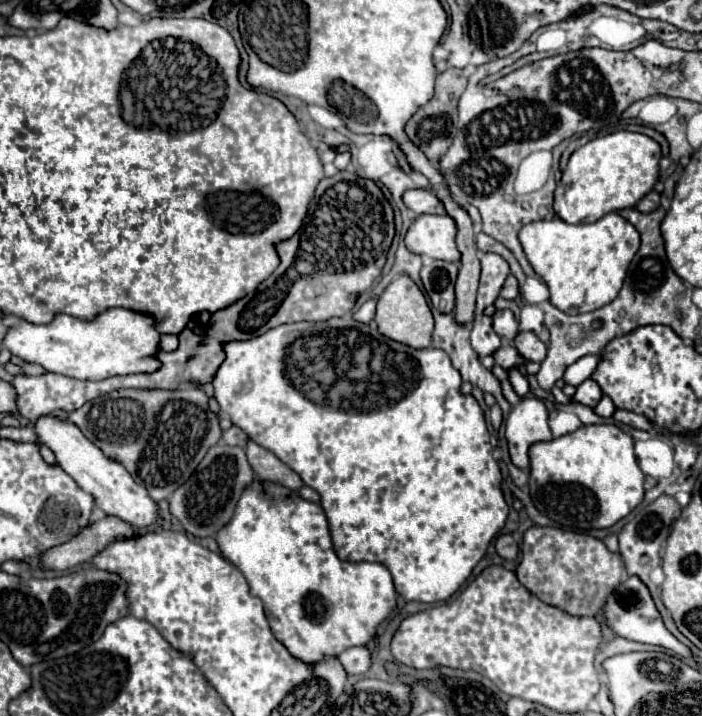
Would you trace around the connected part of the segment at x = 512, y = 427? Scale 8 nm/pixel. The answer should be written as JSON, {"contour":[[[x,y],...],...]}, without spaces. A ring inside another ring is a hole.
{"contour":[[[522,397],[518,405],[512,407],[506,419],[506,441],[510,449],[512,463],[520,469],[530,465],[528,447],[536,441],[550,441],[552,433],[548,427],[548,411],[544,403],[536,397]]]}

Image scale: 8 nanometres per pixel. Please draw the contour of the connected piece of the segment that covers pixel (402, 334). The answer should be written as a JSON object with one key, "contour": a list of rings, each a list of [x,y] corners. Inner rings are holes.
{"contour":[[[402,275],[398,277],[394,283],[390,283],[380,299],[378,299],[378,307],[376,307],[376,323],[380,333],[384,333],[384,337],[392,339],[392,341],[400,341],[402,345],[414,347],[414,349],[426,349],[430,347],[432,341],[432,331],[434,331],[434,319],[432,319],[432,311],[424,299],[424,295],[420,293],[420,289],[416,287],[416,283],[408,277]]]}

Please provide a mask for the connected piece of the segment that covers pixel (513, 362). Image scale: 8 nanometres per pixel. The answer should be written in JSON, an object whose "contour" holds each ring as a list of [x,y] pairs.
{"contour":[[[500,347],[492,357],[502,369],[512,369],[518,365],[518,353],[514,347]]]}

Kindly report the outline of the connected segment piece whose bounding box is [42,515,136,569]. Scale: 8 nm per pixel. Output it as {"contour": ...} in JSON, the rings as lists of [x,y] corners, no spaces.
{"contour":[[[104,517],[102,521],[96,521],[90,527],[84,527],[70,543],[64,543],[60,547],[52,547],[42,555],[42,567],[46,569],[70,569],[82,563],[88,563],[88,557],[92,553],[100,553],[104,545],[110,545],[112,541],[120,541],[124,537],[134,537],[136,529],[128,525],[126,521],[120,521],[120,517]]]}

